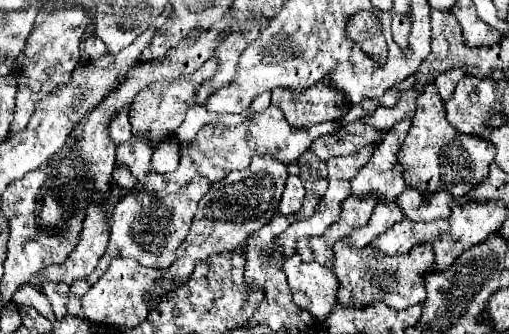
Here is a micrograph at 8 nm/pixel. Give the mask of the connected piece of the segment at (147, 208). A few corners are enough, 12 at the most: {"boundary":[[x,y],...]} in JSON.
{"boundary":[[211,183],[127,193],[105,255],[167,269]]}

